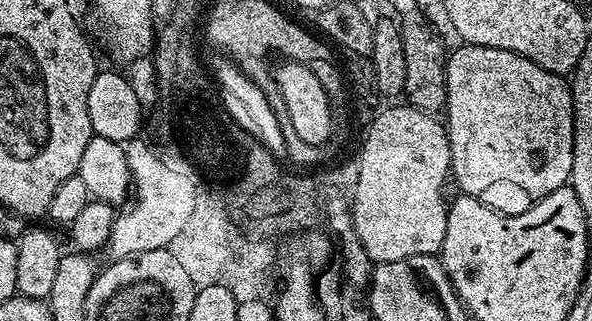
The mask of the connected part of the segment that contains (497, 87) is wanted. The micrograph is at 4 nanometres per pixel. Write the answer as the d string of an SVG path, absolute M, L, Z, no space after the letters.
M458 45L458 50L448 55L445 63L445 106L449 110L447 117L447 129L449 131L449 147L451 148L451 178L457 181L457 186L462 195L471 198L485 196L492 186L501 186L506 182L513 190L518 190L525 200L545 198L551 192L562 189L571 179L573 167L573 92L570 83L562 75L552 74L539 64L519 56L515 52L507 52L499 48L487 48L486 46Z

